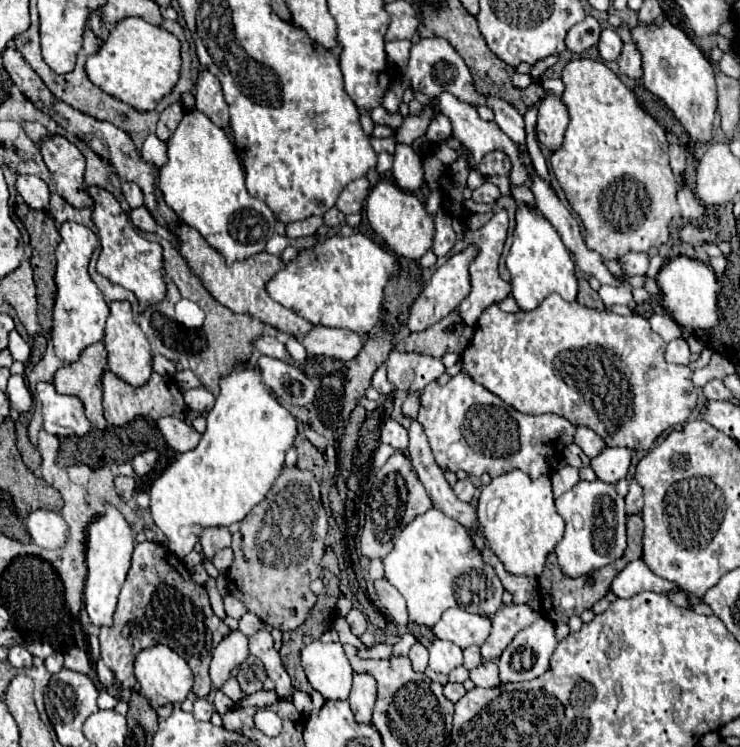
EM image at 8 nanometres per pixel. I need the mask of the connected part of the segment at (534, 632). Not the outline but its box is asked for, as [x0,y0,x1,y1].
[499,618,557,682]

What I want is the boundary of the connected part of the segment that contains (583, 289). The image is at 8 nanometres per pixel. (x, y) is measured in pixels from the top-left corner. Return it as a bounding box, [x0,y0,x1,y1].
[579,278,605,310]

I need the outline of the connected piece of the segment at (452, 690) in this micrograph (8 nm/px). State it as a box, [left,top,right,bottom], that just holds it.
[443,684,465,702]

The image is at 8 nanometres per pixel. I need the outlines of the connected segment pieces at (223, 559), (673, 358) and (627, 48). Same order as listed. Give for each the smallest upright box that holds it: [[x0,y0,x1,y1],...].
[[211,548,233,574],[665,338,691,366],[619,42,643,80]]

